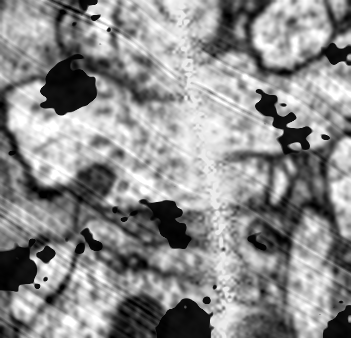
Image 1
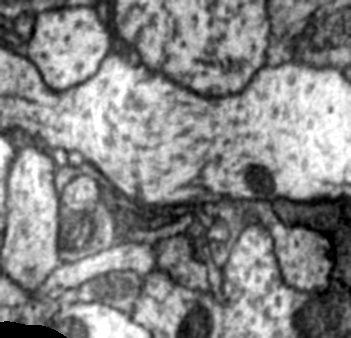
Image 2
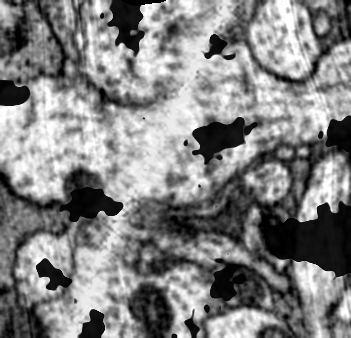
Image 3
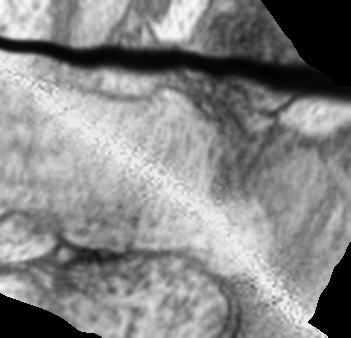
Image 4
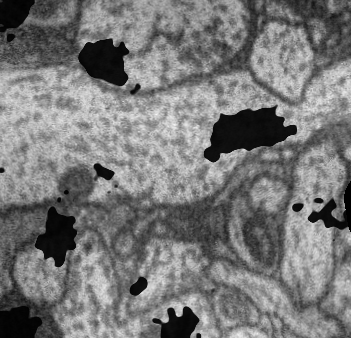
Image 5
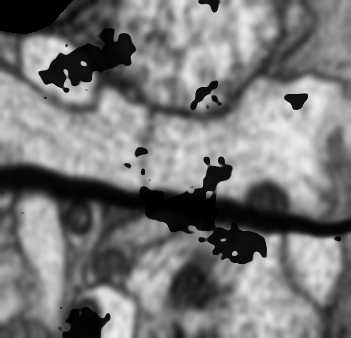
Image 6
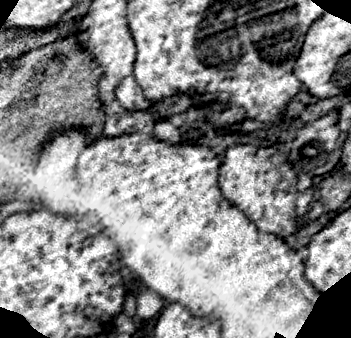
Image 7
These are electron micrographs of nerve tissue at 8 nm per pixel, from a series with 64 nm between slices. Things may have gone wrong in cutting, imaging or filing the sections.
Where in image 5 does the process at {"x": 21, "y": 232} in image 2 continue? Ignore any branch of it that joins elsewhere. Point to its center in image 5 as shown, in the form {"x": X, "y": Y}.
{"x": 320, "y": 174}

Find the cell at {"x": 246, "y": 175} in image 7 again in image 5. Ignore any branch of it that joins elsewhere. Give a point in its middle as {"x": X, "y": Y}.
{"x": 267, "y": 196}

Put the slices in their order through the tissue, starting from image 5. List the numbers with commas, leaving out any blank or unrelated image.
5, 2, 3, 6, 1, 4, 7

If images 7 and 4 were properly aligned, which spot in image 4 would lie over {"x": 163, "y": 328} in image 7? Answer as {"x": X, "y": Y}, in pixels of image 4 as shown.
{"x": 38, "y": 251}

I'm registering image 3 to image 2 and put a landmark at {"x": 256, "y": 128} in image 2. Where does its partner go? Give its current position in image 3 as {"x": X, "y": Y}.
{"x": 88, "y": 137}

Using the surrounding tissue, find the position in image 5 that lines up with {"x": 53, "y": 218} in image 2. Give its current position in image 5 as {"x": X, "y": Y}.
{"x": 291, "y": 223}

